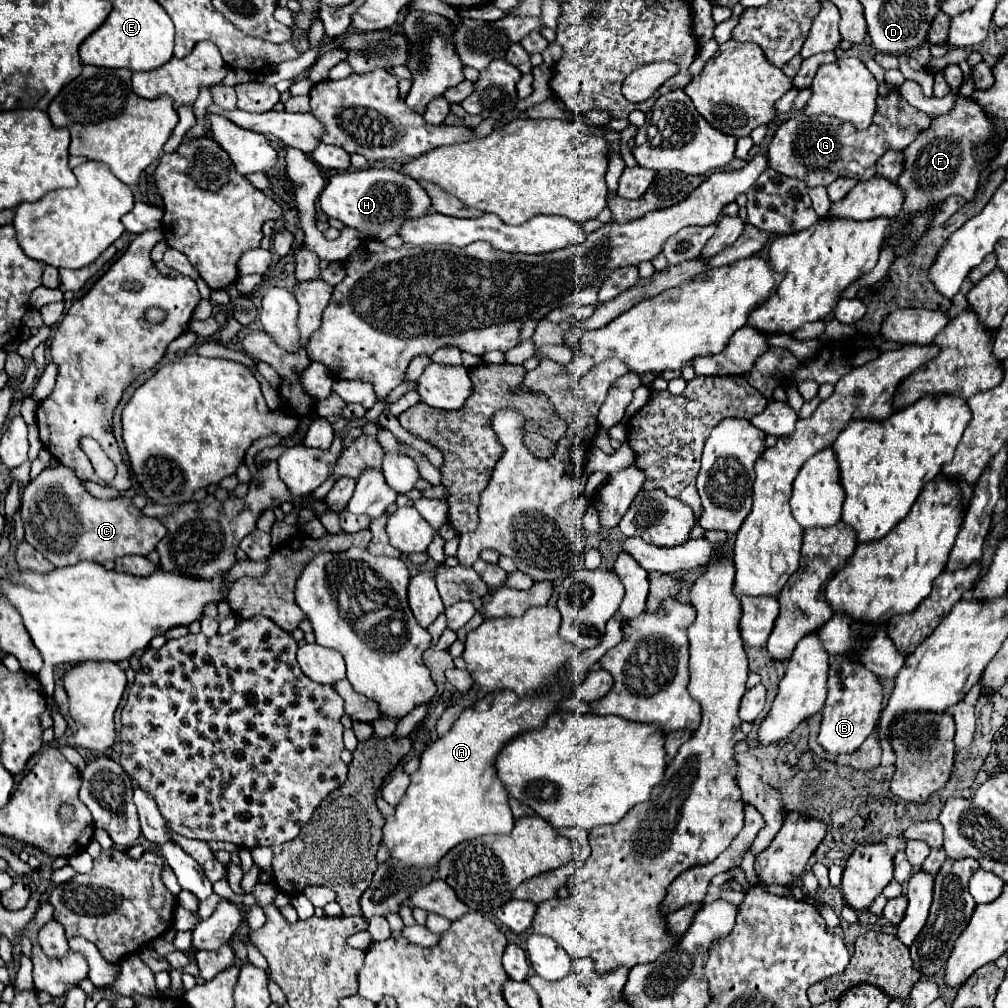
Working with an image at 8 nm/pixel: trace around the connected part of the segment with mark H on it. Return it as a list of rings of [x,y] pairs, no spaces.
[[[358,169],[348,173],[338,173],[330,177],[330,183],[322,191],[320,201],[322,211],[328,217],[340,219],[346,227],[360,231],[370,239],[388,239],[396,235],[404,221],[420,219],[430,213],[428,193],[412,179],[394,169]]]

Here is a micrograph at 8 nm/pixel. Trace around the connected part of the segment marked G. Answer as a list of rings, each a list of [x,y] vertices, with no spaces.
[[[898,91],[890,93],[892,95],[878,97],[874,123],[864,131],[836,117],[808,117],[802,113],[788,119],[780,125],[768,147],[770,167],[782,175],[804,181],[808,187],[830,185],[838,177],[872,179],[874,165],[886,151],[902,151],[930,123],[930,117],[912,107]]]

